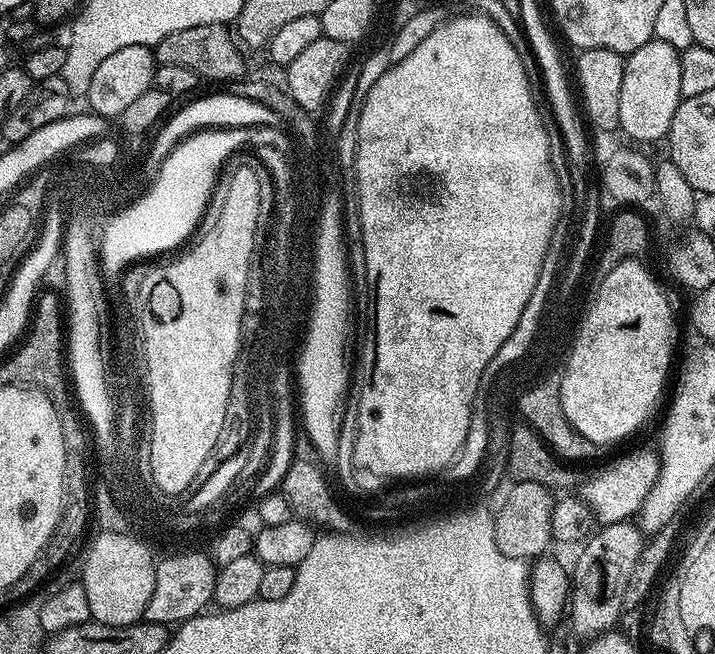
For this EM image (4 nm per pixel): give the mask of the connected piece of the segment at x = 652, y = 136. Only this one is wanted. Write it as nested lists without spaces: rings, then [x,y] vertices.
[[[655,38],[646,42],[646,46],[638,46],[638,50],[627,53],[622,74],[622,98],[618,98],[621,133],[625,132],[632,140],[663,141],[667,137],[674,110],[678,110],[682,99],[680,56],[681,49]]]

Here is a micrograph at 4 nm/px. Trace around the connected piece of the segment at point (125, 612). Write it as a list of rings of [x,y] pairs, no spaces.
[[[104,536],[103,539],[97,541],[96,548],[92,549],[92,556],[88,557],[88,565],[82,568],[82,583],[84,589],[86,590],[86,602],[90,602],[90,614],[92,615],[92,620],[98,624],[105,624],[111,628],[125,628],[131,624],[139,624],[144,620],[144,611],[146,606],[150,602],[150,594],[154,594],[154,578],[156,577],[156,565],[157,561],[152,560],[152,552],[146,546],[147,543],[143,539],[139,541],[126,540],[119,536]]]

